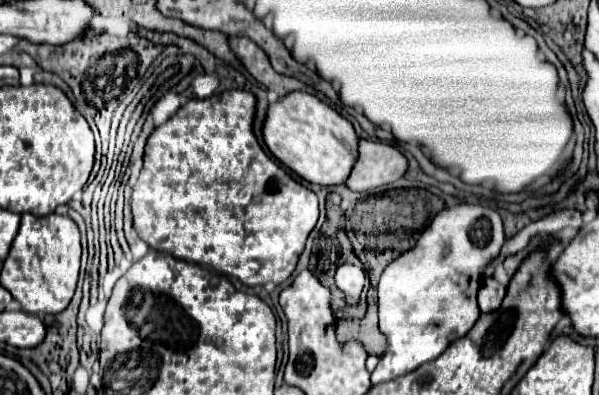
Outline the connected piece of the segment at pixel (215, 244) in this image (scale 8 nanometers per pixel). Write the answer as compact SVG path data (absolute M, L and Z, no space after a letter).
M222 91L216 93L208 99L190 99L184 103L164 125L156 127L146 143L146 153L144 153L144 167L142 173L134 185L132 193L132 213L134 213L134 229L142 241L146 241L154 251L166 251L178 259L194 261L200 265L208 265L228 277L240 279L244 285L254 287L254 285L264 285L264 283L274 283L280 285L284 283L296 269L298 257L304 251L306 237L314 229L318 221L318 197L312 189L304 187L302 183L294 181L278 163L274 163L258 145L254 133L252 133L252 119L254 119L254 105L256 99L248 91Z

